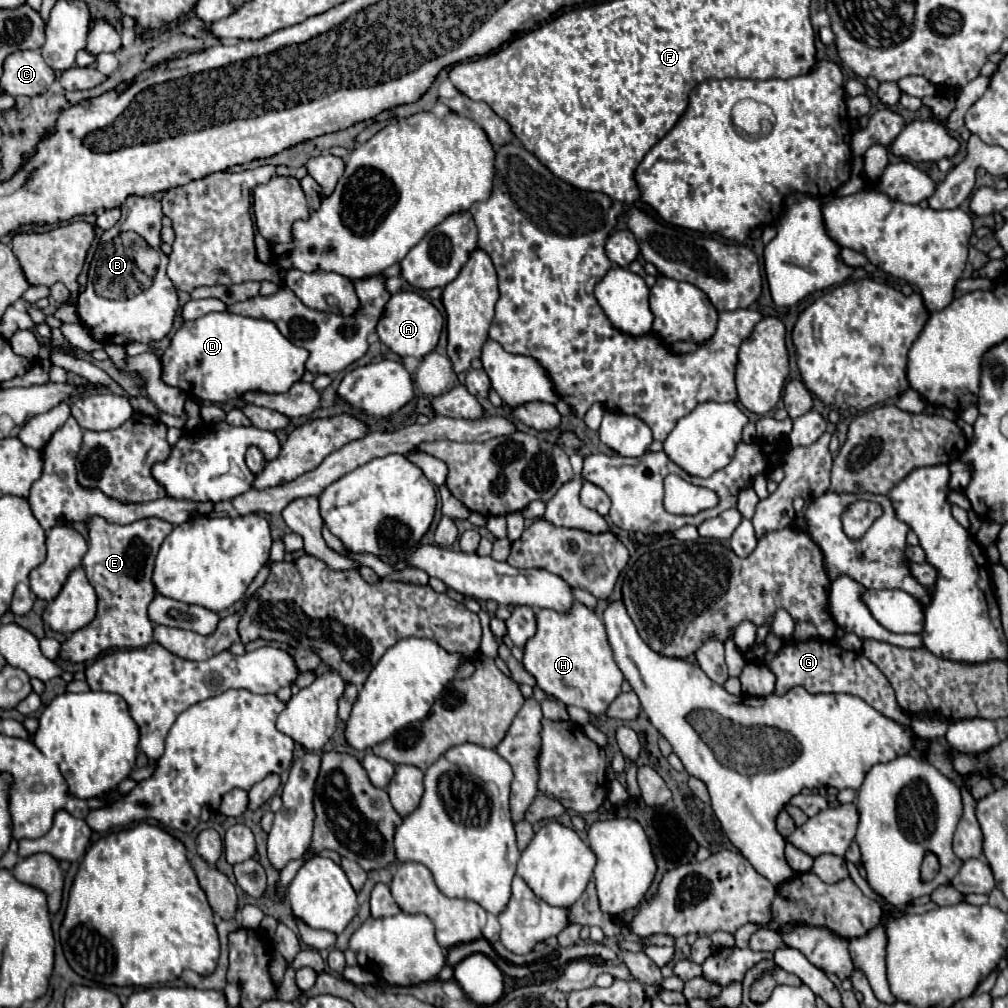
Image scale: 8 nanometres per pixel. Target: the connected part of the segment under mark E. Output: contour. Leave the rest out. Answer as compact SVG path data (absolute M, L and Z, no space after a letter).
M89 519L89 551L83 557L83 569L89 577L89 583L97 591L97 617L83 629L71 633L63 645L61 645L61 657L71 659L73 663L85 663L95 659L101 651L111 649L111 647L121 647L121 649L131 649L131 647L145 647L147 643L153 641L153 623L147 619L147 603L151 603L155 595L155 587L151 583L153 575L153 561L155 555L163 543L163 539L171 533L173 525L161 519L139 519L129 525L115 525L107 523L105 519Z

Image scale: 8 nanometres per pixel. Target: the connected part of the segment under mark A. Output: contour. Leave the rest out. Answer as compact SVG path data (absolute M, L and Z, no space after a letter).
M399 291L395 295L391 295L391 299L385 305L383 315L377 321L375 331L379 333L381 343L385 343L395 355L405 357L417 357L423 359L427 353L431 353L439 341L443 329L443 317L441 313L433 307L431 301L427 301L423 295L415 293L415 291Z

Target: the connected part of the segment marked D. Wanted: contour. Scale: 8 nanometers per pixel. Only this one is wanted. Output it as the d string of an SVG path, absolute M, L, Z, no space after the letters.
M225 311L225 313L209 313L203 319L183 323L183 327L173 335L171 345L165 349L161 361L163 361L163 381L167 385L179 387L187 395L193 395L201 401L223 403L227 399L239 397L249 389L251 391L259 389L267 393L287 391L305 373L307 351L295 347L289 339L285 339L271 321L251 319Z

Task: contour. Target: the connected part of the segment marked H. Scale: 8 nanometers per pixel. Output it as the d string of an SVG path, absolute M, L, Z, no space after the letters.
M575 601L569 613L539 609L537 633L523 649L523 667L537 679L537 685L565 705L577 705L599 719L609 703L621 693L623 673L619 671L611 645L607 641L605 625L593 609Z

